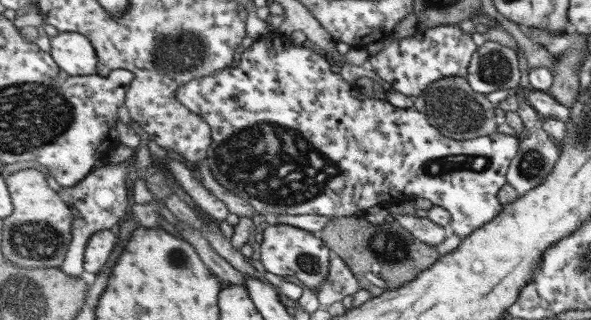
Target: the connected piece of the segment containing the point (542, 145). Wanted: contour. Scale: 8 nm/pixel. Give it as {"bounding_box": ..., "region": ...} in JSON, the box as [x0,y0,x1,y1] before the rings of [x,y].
{"bounding_box":[505,98,559,196],"region":[[[516,98],[519,102],[516,110],[519,118],[522,120],[522,132],[517,134],[519,139],[518,150],[516,154],[510,159],[507,171],[505,172],[505,183],[507,183],[519,196],[525,196],[528,190],[535,188],[542,183],[544,177],[551,171],[553,164],[559,157],[558,144],[552,140],[542,130],[541,123],[544,118],[537,114],[532,106],[524,100]]]}

